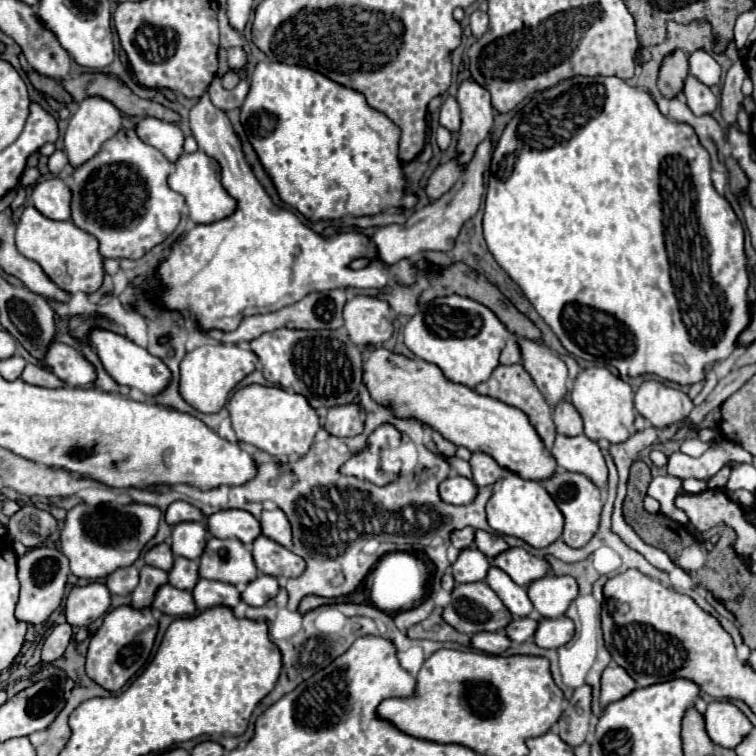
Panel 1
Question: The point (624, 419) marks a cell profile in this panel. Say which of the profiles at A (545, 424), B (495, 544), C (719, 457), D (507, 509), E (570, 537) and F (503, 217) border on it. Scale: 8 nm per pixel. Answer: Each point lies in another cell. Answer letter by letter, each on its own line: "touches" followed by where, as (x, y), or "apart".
A: apart
B: apart
C: apart
D: apart
E: apart
F: touches (601, 366)

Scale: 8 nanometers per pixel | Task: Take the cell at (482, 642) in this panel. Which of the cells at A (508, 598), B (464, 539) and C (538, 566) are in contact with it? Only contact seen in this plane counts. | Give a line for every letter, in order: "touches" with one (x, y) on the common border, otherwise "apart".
A: apart
B: apart
C: apart

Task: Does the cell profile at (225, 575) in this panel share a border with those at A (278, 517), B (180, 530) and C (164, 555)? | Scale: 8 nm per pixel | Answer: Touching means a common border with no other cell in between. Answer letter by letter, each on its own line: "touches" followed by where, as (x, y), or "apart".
A: apart
B: touches (204, 548)
C: apart

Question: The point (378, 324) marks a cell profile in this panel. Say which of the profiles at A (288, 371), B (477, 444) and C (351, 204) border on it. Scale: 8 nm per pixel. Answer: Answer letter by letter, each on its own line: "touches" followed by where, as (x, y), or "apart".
A: touches (350, 338)
B: touches (374, 344)
C: apart

